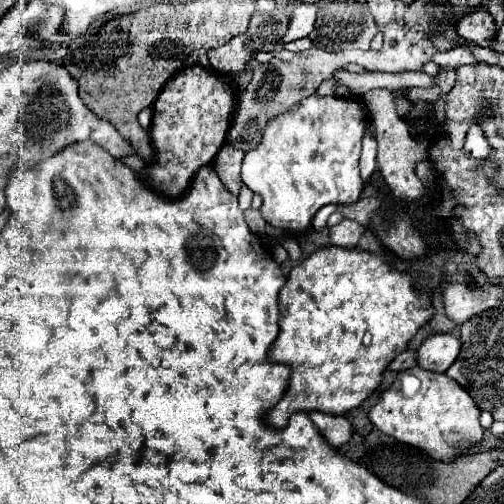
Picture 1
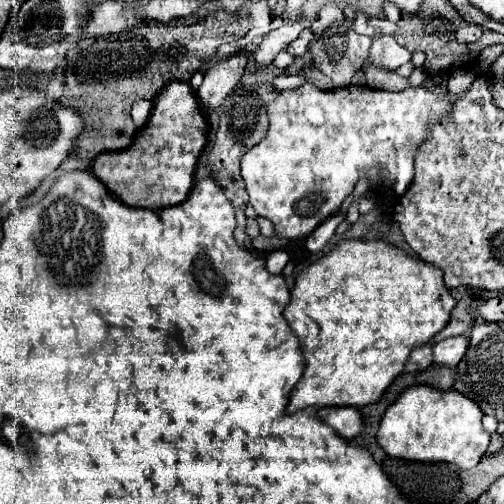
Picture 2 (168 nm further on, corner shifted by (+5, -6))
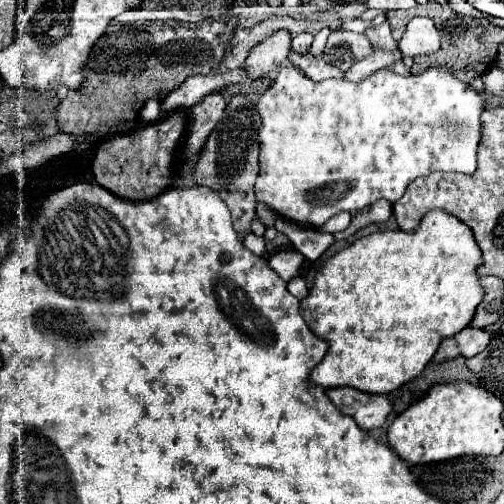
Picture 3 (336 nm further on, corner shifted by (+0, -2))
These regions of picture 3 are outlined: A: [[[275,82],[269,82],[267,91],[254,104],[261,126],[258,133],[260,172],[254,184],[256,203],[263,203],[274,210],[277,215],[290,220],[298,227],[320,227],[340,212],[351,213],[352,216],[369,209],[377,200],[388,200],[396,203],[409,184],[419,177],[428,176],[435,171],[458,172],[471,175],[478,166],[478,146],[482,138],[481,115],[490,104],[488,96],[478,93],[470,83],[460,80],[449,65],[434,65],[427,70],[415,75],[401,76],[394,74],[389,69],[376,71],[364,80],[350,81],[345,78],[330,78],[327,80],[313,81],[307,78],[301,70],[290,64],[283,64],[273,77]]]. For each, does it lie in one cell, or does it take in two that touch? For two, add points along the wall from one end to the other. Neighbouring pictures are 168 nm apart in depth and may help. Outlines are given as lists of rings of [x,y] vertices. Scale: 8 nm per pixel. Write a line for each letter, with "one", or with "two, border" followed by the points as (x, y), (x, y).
A: one

